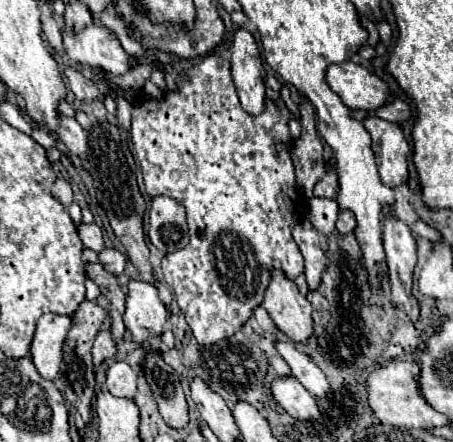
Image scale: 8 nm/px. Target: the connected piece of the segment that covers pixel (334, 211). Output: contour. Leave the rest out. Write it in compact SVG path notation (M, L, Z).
M313 196L309 199L309 214L307 216L319 232L329 234L335 228L335 222L339 216L337 198L326 199Z

